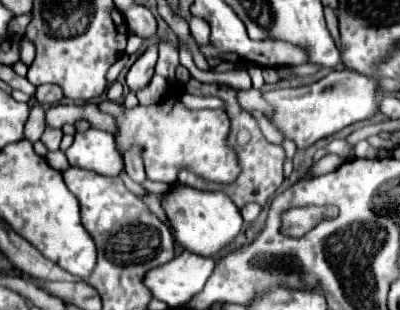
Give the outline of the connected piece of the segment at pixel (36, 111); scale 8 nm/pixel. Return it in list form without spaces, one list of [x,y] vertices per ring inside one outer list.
[[[36,104],[30,109],[23,137],[29,139],[31,143],[35,143],[35,141],[39,141],[39,137],[41,137],[41,133],[43,133],[43,129],[45,128],[45,109],[42,105]]]

